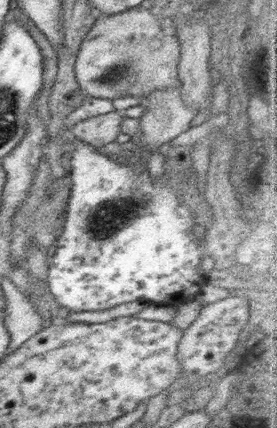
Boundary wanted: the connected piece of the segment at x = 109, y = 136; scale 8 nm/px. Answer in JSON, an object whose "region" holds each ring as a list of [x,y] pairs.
{"region":[[[115,109],[111,113],[74,122],[68,134],[95,148],[101,148],[117,141],[117,136],[121,132],[121,121],[124,118],[123,113]]]}

